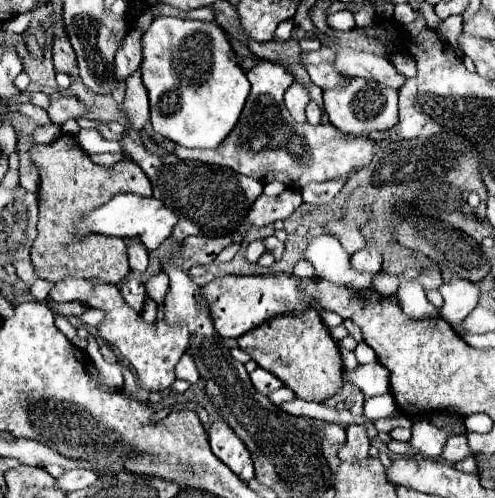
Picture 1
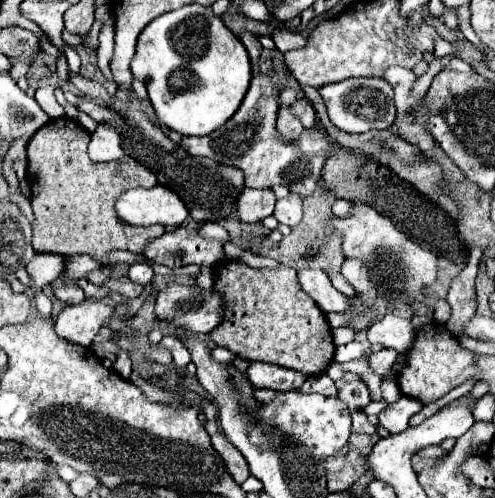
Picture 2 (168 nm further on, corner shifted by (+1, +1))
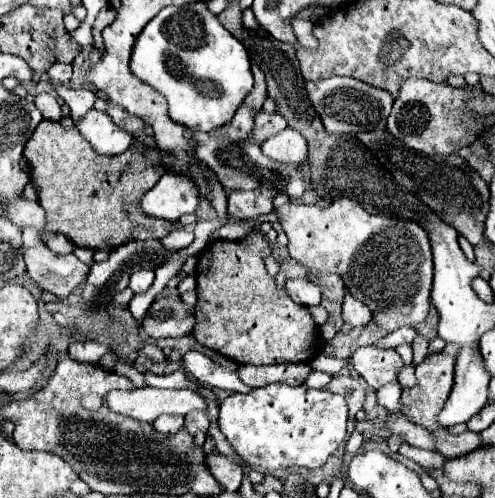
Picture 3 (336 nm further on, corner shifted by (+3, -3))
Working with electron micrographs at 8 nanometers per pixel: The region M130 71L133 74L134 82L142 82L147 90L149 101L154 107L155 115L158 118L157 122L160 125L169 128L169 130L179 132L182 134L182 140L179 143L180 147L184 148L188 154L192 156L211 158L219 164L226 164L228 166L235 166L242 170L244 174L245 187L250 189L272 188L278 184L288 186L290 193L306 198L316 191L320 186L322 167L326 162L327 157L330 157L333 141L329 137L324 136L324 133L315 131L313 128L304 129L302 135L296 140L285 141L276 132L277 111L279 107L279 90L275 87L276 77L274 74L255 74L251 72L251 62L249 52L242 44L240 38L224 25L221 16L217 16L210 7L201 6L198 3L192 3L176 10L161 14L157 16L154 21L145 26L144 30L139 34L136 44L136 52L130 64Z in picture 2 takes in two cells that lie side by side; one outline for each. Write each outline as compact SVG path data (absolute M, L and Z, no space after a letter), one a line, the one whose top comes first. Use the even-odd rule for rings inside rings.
M192 3L157 16L139 34L130 64L134 82L142 82L154 107L157 122L186 136L206 136L228 122L238 111L253 78L249 52L240 38L224 25L210 7Z
M274 74L253 75L250 87L234 116L206 136L182 137L180 147L192 156L211 158L219 164L235 166L244 174L245 187L288 186L290 193L306 198L320 186L322 167L330 157L333 141L313 128L304 129L296 140L285 141L276 132L279 90Z

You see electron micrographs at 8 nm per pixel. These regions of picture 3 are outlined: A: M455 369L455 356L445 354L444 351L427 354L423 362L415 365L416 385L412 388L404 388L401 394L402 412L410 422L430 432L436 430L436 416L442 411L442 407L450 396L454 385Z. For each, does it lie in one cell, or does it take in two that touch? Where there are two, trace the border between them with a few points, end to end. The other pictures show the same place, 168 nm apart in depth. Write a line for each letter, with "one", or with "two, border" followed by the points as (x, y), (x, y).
A: one

